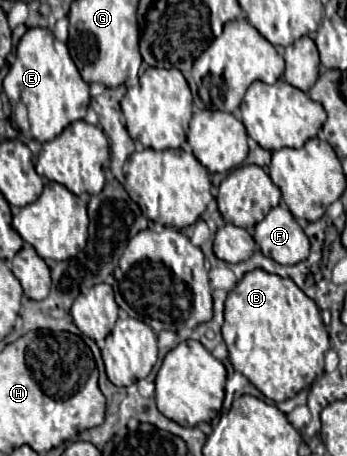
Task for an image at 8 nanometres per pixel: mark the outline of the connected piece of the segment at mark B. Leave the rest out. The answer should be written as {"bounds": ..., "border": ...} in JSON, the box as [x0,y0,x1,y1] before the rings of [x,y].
{"bounds":[222,269,330,403],"border":[[[262,269],[246,273],[228,293],[222,337],[234,369],[276,403],[310,387],[324,373],[324,355],[330,349],[318,305],[290,277],[278,277]]]}

